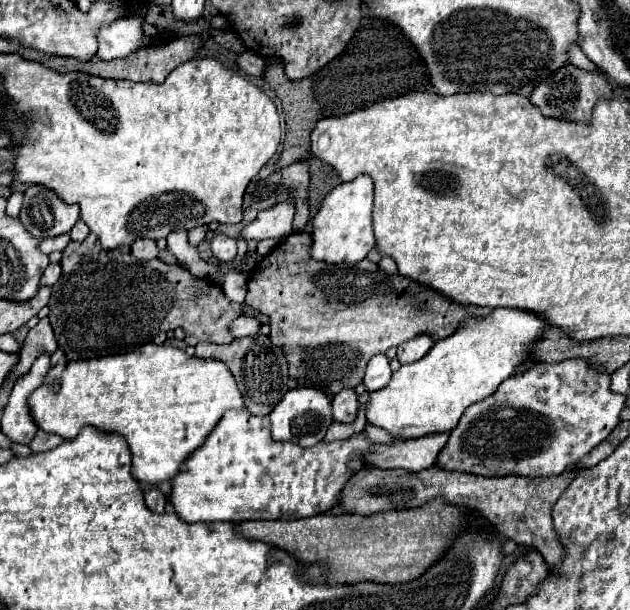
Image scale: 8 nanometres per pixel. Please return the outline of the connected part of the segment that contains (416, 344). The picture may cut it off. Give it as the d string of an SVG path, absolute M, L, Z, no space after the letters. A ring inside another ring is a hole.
M419 335L417 339L409 339L409 343L401 343L397 347L397 357L399 361L405 363L415 363L419 361L429 349L433 347L433 339L429 339L429 335Z

